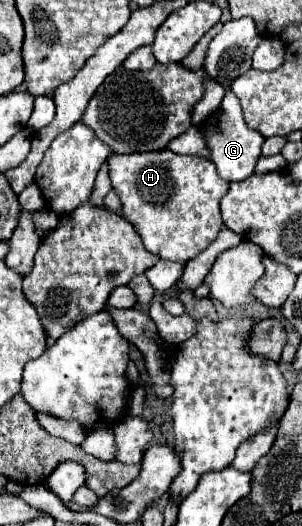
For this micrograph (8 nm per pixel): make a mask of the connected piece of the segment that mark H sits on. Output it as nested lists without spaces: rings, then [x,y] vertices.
[[[172,150],[112,154],[110,180],[122,202],[122,216],[136,228],[146,250],[164,260],[188,262],[202,252],[224,226],[220,200],[228,192],[228,182],[220,178],[212,160],[202,156],[182,156]]]

